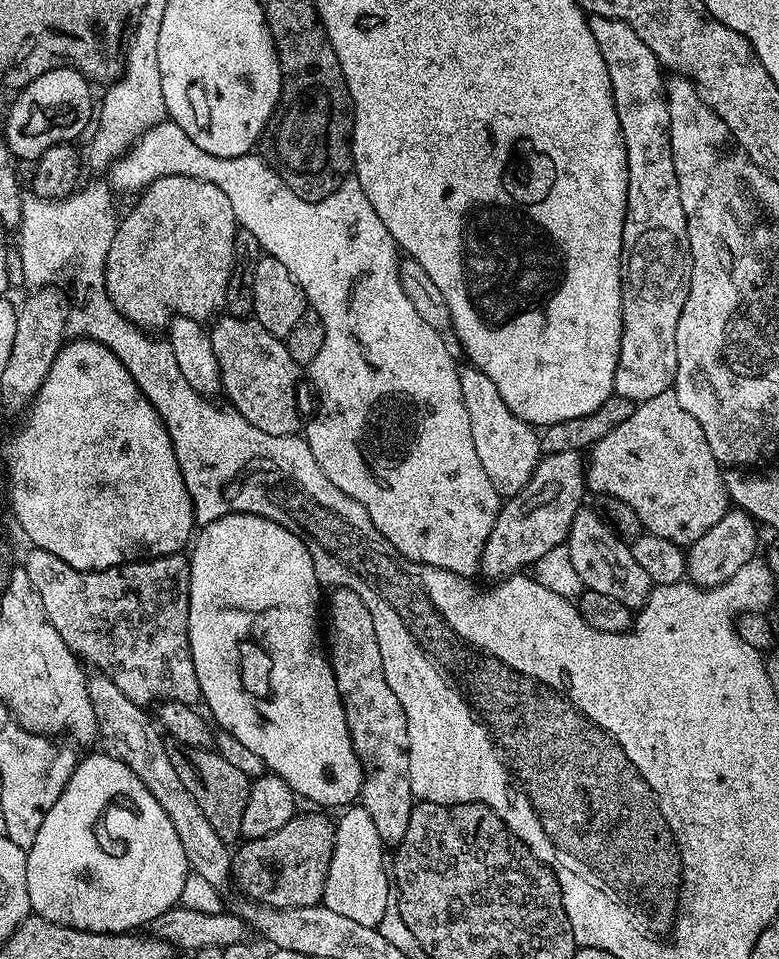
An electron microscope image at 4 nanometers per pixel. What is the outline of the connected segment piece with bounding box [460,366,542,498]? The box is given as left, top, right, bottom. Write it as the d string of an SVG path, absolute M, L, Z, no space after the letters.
M471 366L460 368L460 385L466 410L470 414L470 430L474 438L474 450L478 450L478 462L486 470L486 478L495 486L501 497L515 496L528 487L536 464L540 461L540 436L533 425L518 418L498 394L498 386L482 370Z

